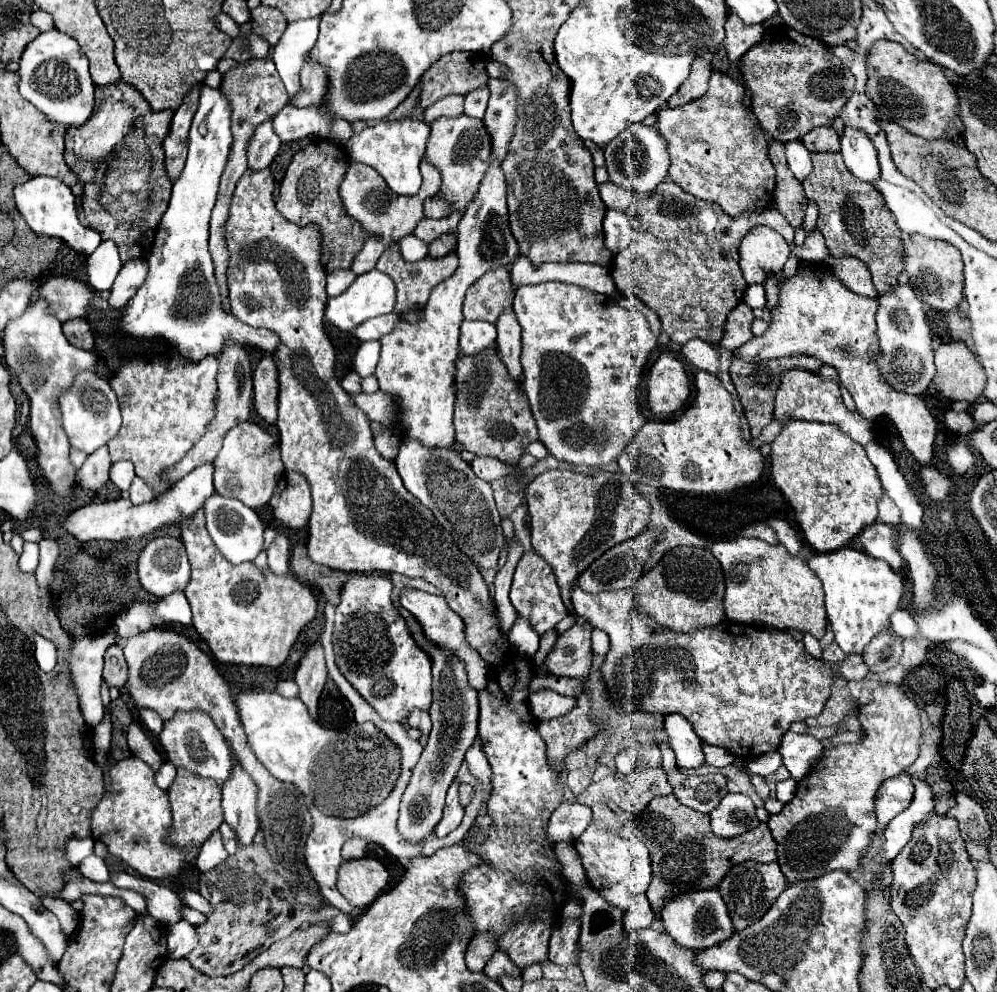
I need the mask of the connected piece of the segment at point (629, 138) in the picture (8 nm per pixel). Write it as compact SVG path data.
M633 124L625 132L621 132L613 142L605 146L605 160L607 160L607 172L609 180L627 192L641 192L651 194L655 188L665 182L667 168L669 168L669 154L667 144L657 132L657 128L649 128L643 124Z

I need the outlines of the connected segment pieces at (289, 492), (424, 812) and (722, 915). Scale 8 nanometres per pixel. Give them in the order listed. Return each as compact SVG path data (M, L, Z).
M295 472L283 474L269 504L279 522L295 530L305 528L311 516L311 492L305 476Z
M399 608L399 612L405 618L417 644L431 656L431 662L433 662L433 704L429 710L429 716L433 720L433 730L429 734L429 742L413 770L413 778L403 794L399 822L397 822L399 832L407 840L419 842L425 836L431 836L433 828L441 820L447 788L455 780L465 752L471 748L471 744L477 738L479 708L477 708L477 690L473 690L467 684L465 664L461 664L461 660L457 660L457 656L453 656L453 652L427 640L427 636L423 636L423 628L421 628L419 620L411 612L407 612L405 608Z
M717 888L677 894L677 898L669 898L665 902L659 916L665 926L665 932L683 948L705 950L705 948L717 946L723 940L727 940L729 936L733 936L733 924L731 924L725 902L721 900L721 894Z

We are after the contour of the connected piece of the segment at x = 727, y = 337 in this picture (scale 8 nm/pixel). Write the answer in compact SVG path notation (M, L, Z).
M741 302L737 308L733 308L729 312L729 318L727 318L727 324L725 324L725 334L723 334L723 340L719 342L719 348L737 350L747 340L751 340L753 338L753 334L751 334L753 320L753 312L747 304Z

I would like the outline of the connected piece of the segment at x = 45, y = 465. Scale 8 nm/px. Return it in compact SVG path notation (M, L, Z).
M35 300L27 308L27 312L11 320L5 328L5 362L9 370L13 370L23 386L23 390L31 398L31 434L37 442L37 466L43 474L43 478L49 482L51 490L57 496L67 496L71 486L75 484L75 468L69 460L69 440L65 436L65 430L61 426L61 410L59 410L59 396L61 392L69 390L69 384L73 384L77 372L83 370L95 370L97 366L97 354L89 350L81 350L67 342L61 322L57 318L47 314L47 302Z

